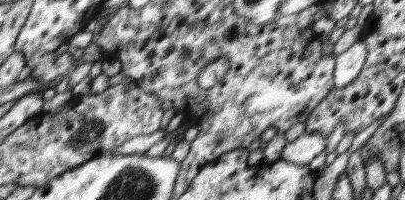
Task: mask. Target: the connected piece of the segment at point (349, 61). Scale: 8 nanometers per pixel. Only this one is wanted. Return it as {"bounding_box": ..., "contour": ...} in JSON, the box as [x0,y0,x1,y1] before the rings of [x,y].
{"bounding_box":[334,40,367,88],"contour":[[[360,40],[336,56],[336,68],[334,68],[334,86],[336,88],[351,84],[360,74],[367,55],[366,45],[363,40]]]}

